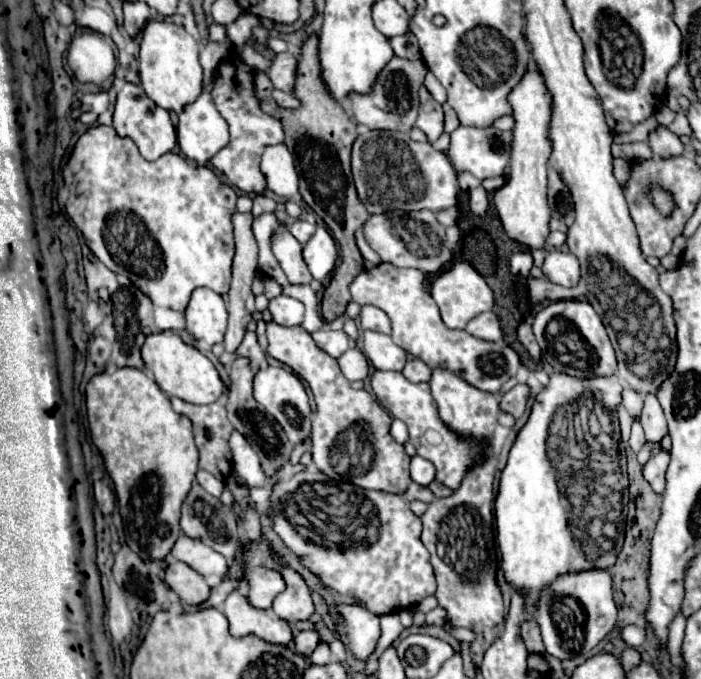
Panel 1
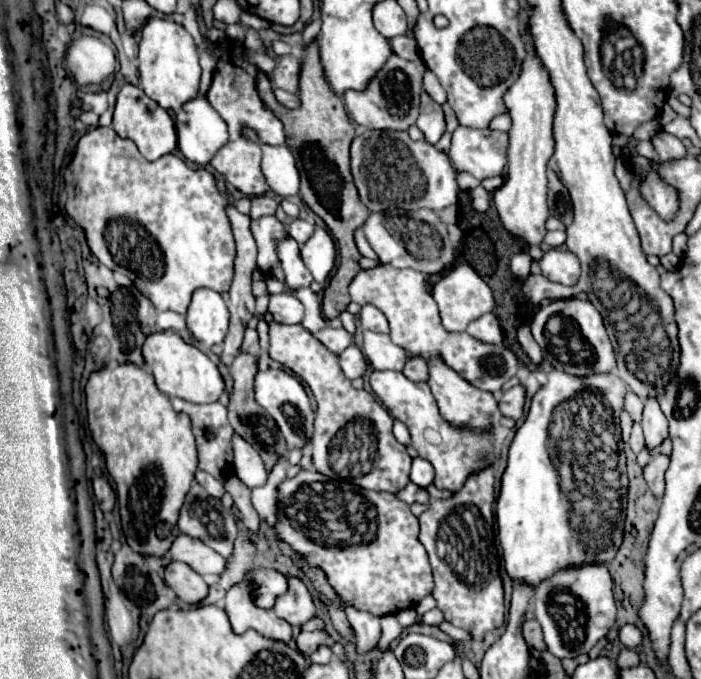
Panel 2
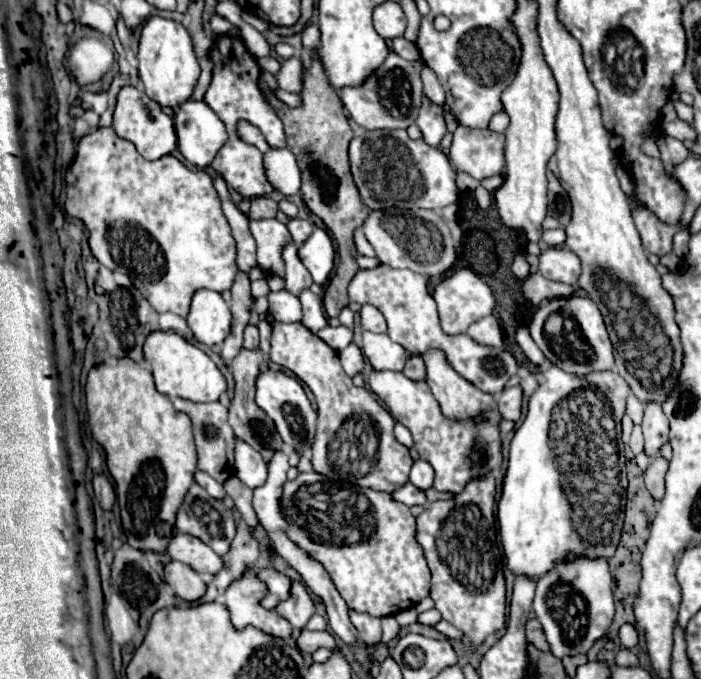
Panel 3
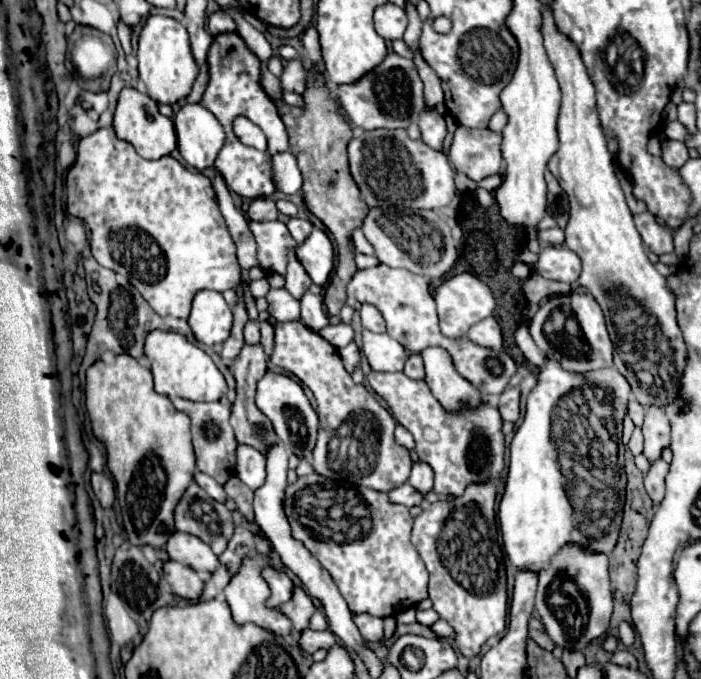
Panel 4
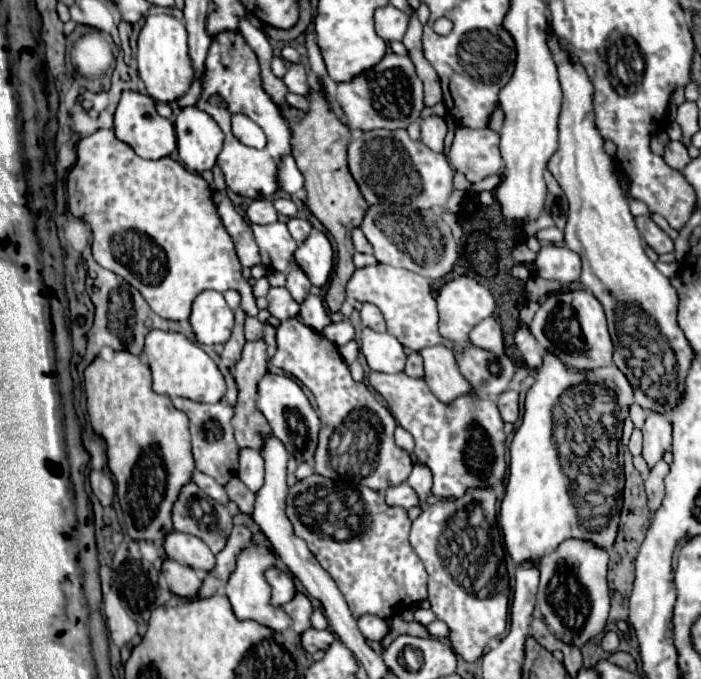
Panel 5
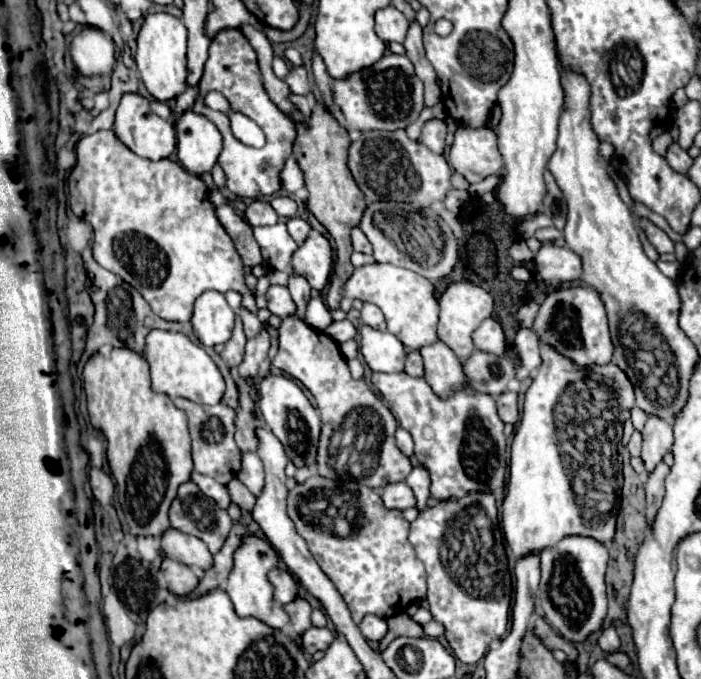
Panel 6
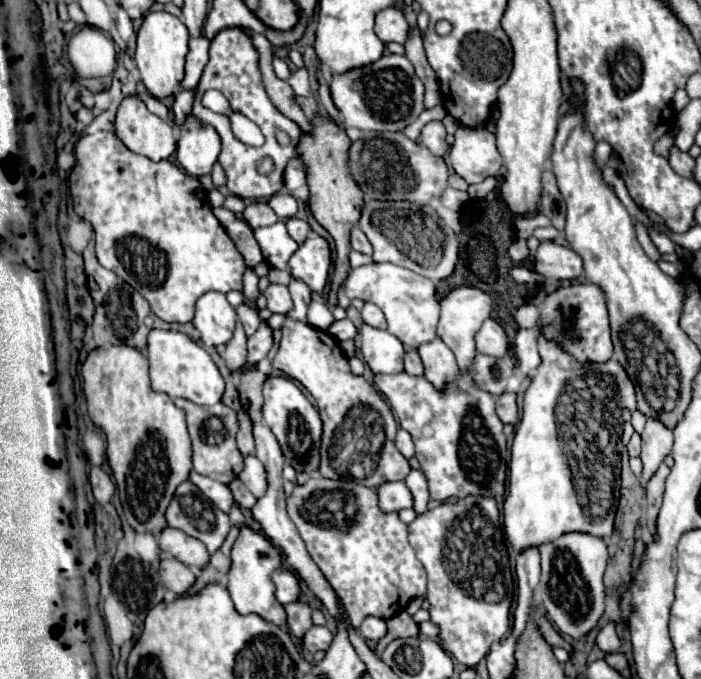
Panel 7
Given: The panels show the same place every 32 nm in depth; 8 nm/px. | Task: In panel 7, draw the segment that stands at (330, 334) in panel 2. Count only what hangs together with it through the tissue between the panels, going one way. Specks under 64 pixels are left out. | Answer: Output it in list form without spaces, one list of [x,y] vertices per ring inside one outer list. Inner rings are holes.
[[[348,318],[334,322],[334,324],[328,328],[328,332],[330,332],[334,338],[338,338],[340,342],[344,342],[344,340],[352,340],[352,338],[358,334],[356,326],[354,326]]]

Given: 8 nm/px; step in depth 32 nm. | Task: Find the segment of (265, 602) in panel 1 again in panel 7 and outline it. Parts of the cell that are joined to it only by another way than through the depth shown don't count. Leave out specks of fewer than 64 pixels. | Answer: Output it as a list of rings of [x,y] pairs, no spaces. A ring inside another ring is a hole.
[[[280,568],[272,574],[272,580],[276,584],[276,598],[280,604],[290,604],[300,598],[300,580],[292,570]]]

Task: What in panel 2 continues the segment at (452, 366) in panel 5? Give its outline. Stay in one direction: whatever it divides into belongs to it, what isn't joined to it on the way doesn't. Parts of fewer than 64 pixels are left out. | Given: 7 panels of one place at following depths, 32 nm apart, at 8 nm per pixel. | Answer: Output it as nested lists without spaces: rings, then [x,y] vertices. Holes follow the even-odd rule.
[[[440,356],[428,358],[428,372],[430,372],[428,386],[432,388],[432,394],[440,406],[440,414],[444,416],[444,420],[448,420],[456,426],[468,426],[468,428],[476,428],[476,430],[492,424],[498,404],[490,392],[482,392],[476,386],[472,386],[470,382],[466,382],[460,374],[456,374],[452,368],[448,368],[444,364],[444,360],[440,360]]]

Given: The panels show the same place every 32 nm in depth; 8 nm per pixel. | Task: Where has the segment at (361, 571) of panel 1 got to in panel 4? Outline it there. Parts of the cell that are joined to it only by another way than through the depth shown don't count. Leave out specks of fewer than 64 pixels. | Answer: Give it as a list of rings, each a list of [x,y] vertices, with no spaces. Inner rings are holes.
[[[312,472],[312,476],[298,478],[296,484],[288,486],[286,516],[292,526],[292,536],[304,542],[312,556],[330,572],[352,614],[368,612],[372,616],[388,618],[428,598],[428,572],[422,558],[410,542],[412,518],[408,514],[408,508],[400,504],[390,504],[386,492],[376,492],[356,484],[350,484],[348,490],[348,484]]]

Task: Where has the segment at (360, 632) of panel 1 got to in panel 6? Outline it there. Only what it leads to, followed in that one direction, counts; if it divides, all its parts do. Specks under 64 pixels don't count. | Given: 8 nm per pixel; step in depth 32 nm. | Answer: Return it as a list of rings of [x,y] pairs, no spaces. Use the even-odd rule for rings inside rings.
[[[366,616],[360,624],[360,632],[366,640],[382,640],[386,636],[386,620],[378,616]]]

